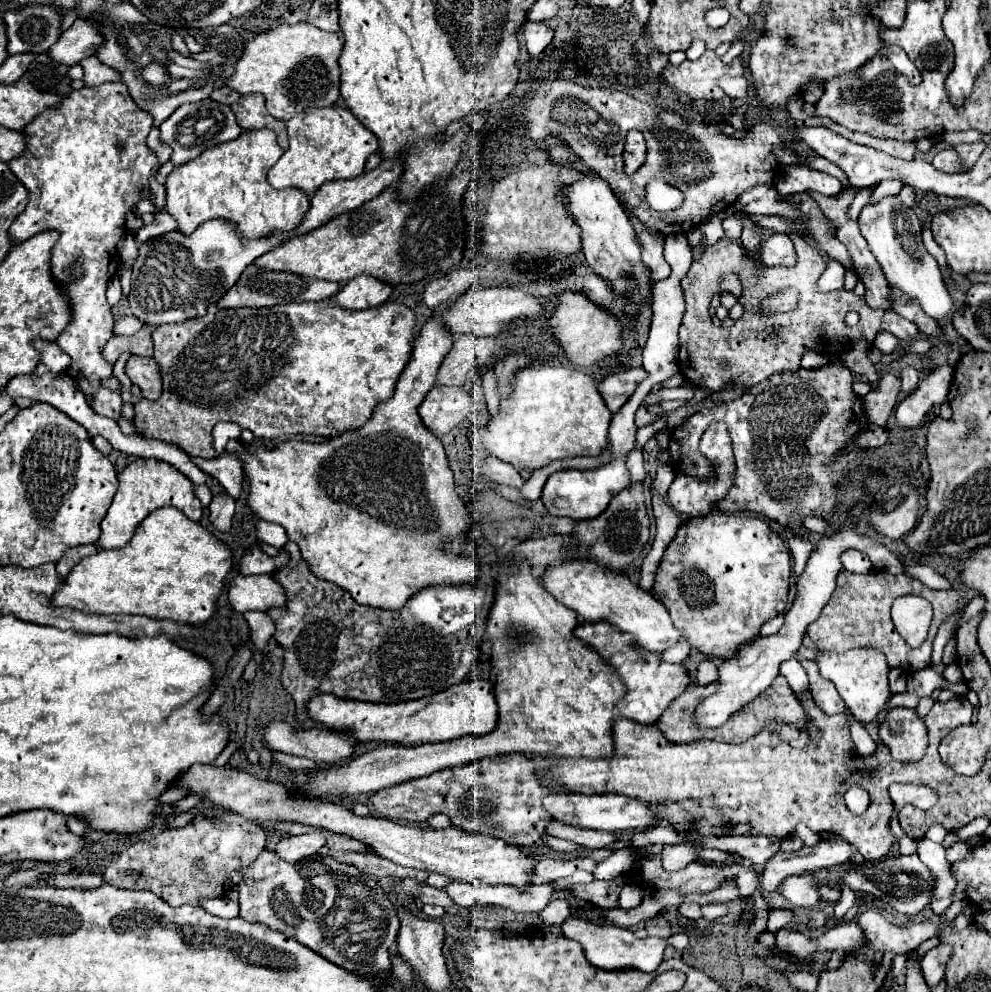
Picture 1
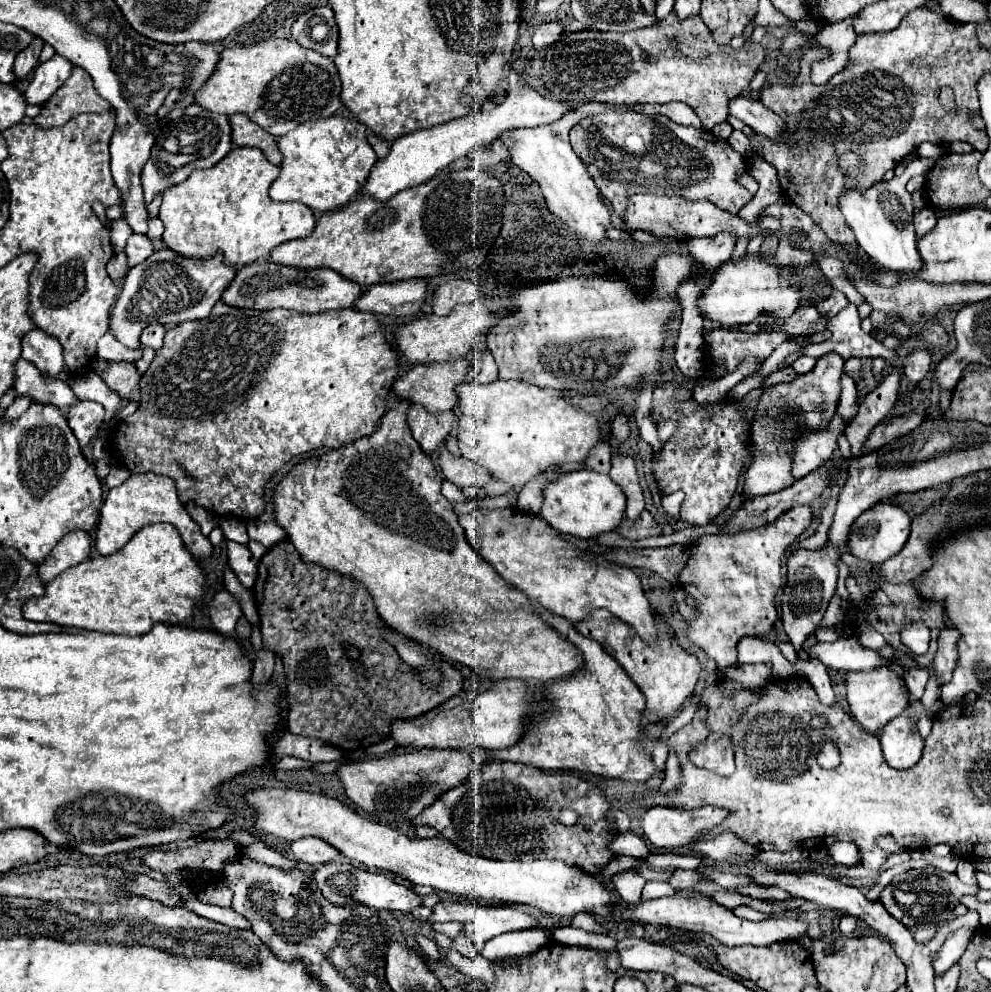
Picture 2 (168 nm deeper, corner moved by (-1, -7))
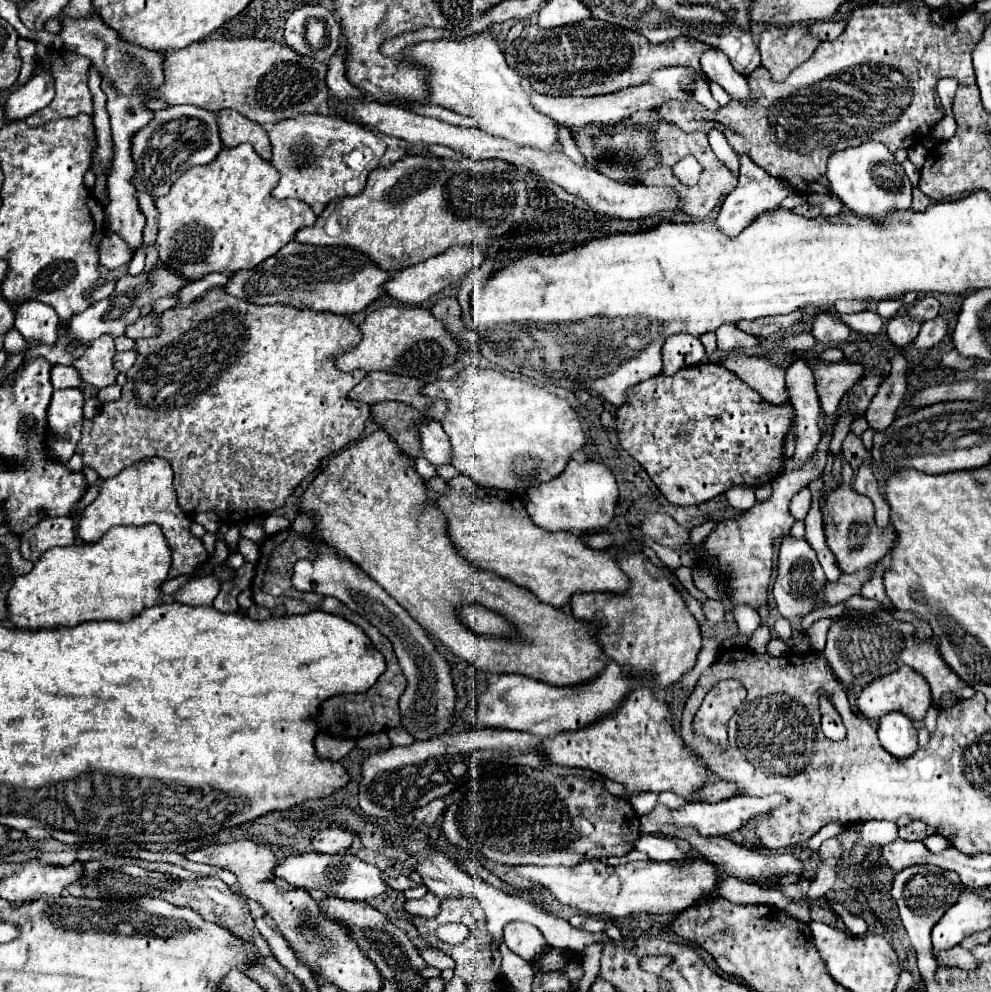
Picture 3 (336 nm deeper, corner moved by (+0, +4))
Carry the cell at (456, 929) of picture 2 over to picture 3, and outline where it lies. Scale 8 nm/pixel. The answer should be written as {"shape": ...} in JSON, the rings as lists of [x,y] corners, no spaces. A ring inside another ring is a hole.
{"shape":[[[426,892],[426,896],[422,896],[418,900],[404,902],[404,908],[410,914],[420,914],[424,918],[434,918],[440,912],[440,900],[436,900],[436,896],[432,896],[432,892]]]}

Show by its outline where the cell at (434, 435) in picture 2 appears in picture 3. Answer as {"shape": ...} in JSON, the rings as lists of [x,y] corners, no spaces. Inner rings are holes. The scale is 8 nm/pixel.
{"shape":[[[398,402],[372,404],[370,412],[378,428],[388,432],[388,436],[396,442],[396,446],[404,456],[410,456],[410,458],[420,456],[420,440],[416,438],[418,432],[414,424],[418,420],[428,420],[428,418],[418,414],[414,408],[408,408],[406,404],[398,404]]]}

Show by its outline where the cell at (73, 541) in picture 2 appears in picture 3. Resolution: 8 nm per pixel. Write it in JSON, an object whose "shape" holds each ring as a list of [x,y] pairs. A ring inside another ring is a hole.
{"shape":[[[48,516],[20,536],[20,552],[30,562],[36,562],[46,550],[74,544],[74,520],[70,516]]]}

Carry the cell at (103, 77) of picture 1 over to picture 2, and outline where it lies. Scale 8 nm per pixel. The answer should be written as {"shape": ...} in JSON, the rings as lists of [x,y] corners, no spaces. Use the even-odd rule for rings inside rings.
{"shape":[[[81,67],[73,69],[67,83],[47,101],[43,111],[33,119],[41,127],[57,127],[79,113],[101,113],[109,109],[109,101],[101,99],[93,87],[93,79]]]}

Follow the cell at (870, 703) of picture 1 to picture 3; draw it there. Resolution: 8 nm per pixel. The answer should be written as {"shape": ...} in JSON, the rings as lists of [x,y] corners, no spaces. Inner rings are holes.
{"shape":[[[902,666],[900,672],[892,672],[888,676],[882,676],[878,680],[874,680],[872,684],[868,684],[866,688],[862,688],[858,692],[858,698],[856,698],[856,704],[860,708],[860,712],[870,718],[870,720],[878,720],[882,718],[884,714],[888,712],[902,712],[904,716],[908,716],[910,720],[914,722],[920,722],[924,720],[926,716],[926,710],[930,708],[932,704],[932,696],[930,696],[930,688],[928,688],[928,682],[912,668],[908,666]]]}

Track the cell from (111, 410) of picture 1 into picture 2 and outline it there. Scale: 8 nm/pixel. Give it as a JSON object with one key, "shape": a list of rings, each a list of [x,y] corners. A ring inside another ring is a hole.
{"shape":[[[79,401],[69,409],[67,421],[81,447],[85,447],[95,437],[95,433],[103,423],[103,417],[105,417],[105,409],[95,401]]]}

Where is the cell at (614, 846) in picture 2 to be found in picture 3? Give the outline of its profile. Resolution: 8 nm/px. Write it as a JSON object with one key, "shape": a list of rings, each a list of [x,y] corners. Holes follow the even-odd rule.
{"shape":[[[642,834],[640,840],[636,842],[636,848],[646,852],[652,860],[682,860],[682,858],[686,858],[686,852],[674,840],[664,838],[664,836]]]}

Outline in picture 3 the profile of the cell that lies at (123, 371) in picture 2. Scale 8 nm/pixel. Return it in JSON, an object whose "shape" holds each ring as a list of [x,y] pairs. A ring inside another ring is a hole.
{"shape":[[[100,336],[92,342],[86,342],[86,352],[72,364],[80,380],[94,386],[94,388],[104,388],[110,384],[116,384],[118,372],[112,368],[112,358],[116,354],[114,342],[110,336]]]}

